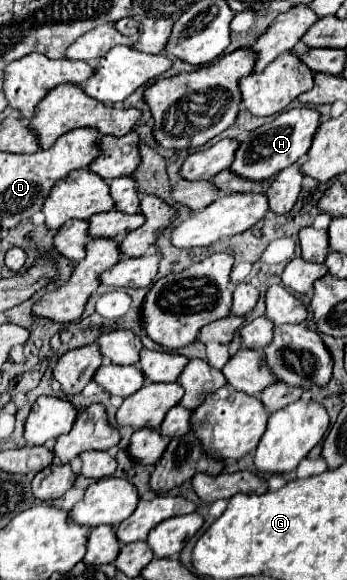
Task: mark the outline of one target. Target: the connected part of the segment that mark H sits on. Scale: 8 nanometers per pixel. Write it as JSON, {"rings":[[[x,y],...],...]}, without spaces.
{"rings":[[[309,107],[289,109],[289,111],[279,113],[273,123],[255,129],[253,133],[249,133],[241,141],[231,169],[235,173],[239,173],[241,177],[247,177],[247,179],[253,179],[253,181],[261,181],[261,179],[267,179],[267,177],[279,173],[281,169],[289,167],[289,165],[297,163],[303,155],[309,153],[311,143],[313,143],[313,135],[315,135],[315,131],[321,125],[319,119],[321,119],[319,111],[309,109]]]}

